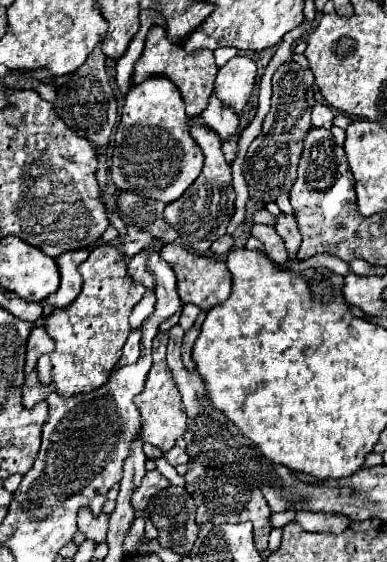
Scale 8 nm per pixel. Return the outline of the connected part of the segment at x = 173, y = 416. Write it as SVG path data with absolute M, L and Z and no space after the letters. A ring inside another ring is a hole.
M157 333L153 339L153 367L147 375L147 383L143 393L135 397L135 405L139 407L139 413L143 415L143 429L141 429L141 439L145 443L151 443L159 447L163 453L175 447L175 441L185 435L187 427L187 415L183 415L183 405L179 399L179 391L171 379L171 371L165 363L165 353L167 353L167 333Z

